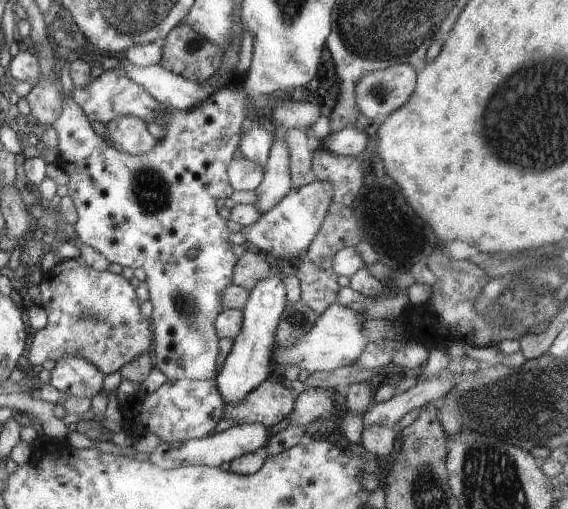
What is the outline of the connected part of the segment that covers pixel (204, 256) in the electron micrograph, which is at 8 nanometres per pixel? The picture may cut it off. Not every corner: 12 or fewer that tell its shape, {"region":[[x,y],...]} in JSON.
{"region":[[63,97],[70,237],[142,269],[153,366],[214,379],[236,256],[215,202],[249,105],[164,108],[149,152]]}

